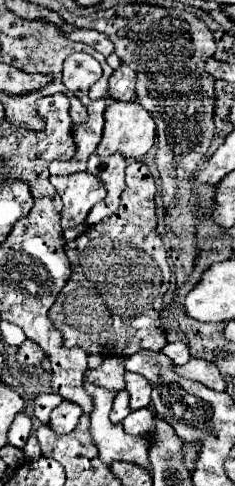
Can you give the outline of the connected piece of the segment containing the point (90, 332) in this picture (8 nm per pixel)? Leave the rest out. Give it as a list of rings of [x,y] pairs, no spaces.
[[[132,161],[126,167],[126,189],[118,211],[66,243],[72,275],[50,307],[50,321],[62,331],[64,347],[82,347],[100,357],[130,357],[140,349],[158,351],[166,345],[158,313],[168,289],[170,267],[156,229],[156,191],[150,167]]]

